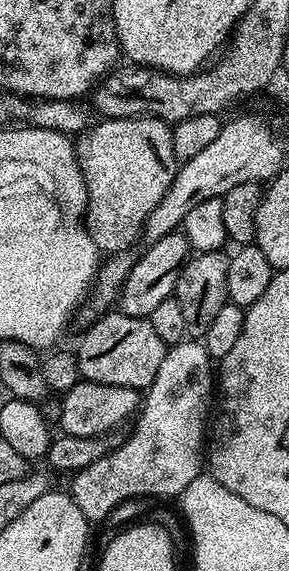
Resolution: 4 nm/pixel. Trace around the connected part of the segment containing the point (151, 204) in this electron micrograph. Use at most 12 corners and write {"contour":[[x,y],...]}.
{"contour":[[102,118],[77,137],[86,229],[130,252],[180,162],[171,125]]}

